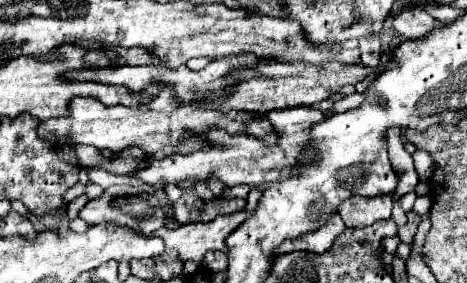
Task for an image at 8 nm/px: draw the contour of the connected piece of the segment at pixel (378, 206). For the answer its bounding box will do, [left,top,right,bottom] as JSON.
[338,196,392,228]

